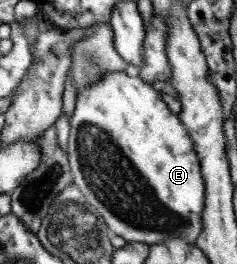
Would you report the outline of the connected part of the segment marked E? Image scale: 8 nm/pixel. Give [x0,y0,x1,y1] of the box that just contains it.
[69,72,206,245]

